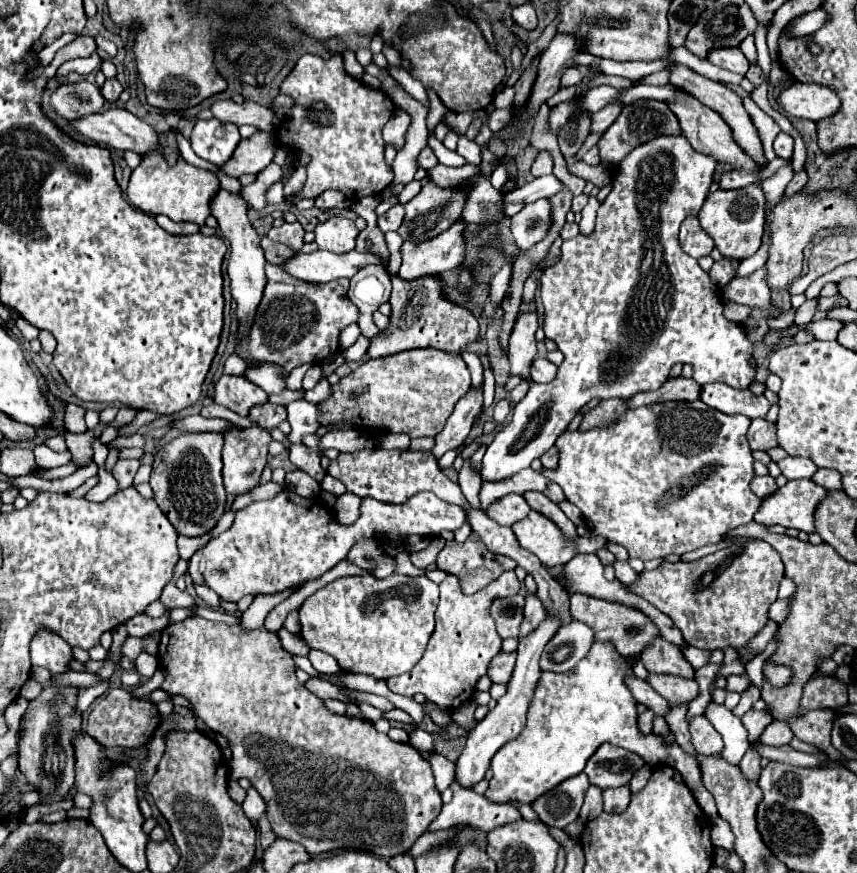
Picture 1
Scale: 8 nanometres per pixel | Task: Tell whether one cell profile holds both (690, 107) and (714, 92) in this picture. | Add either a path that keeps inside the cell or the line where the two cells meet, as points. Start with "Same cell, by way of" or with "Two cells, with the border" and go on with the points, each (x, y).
Two cells, with the border (681, 92), (695, 97), (703, 105), (714, 109), (719, 115), (722, 115), (730, 127), (734, 142), (754, 162)

